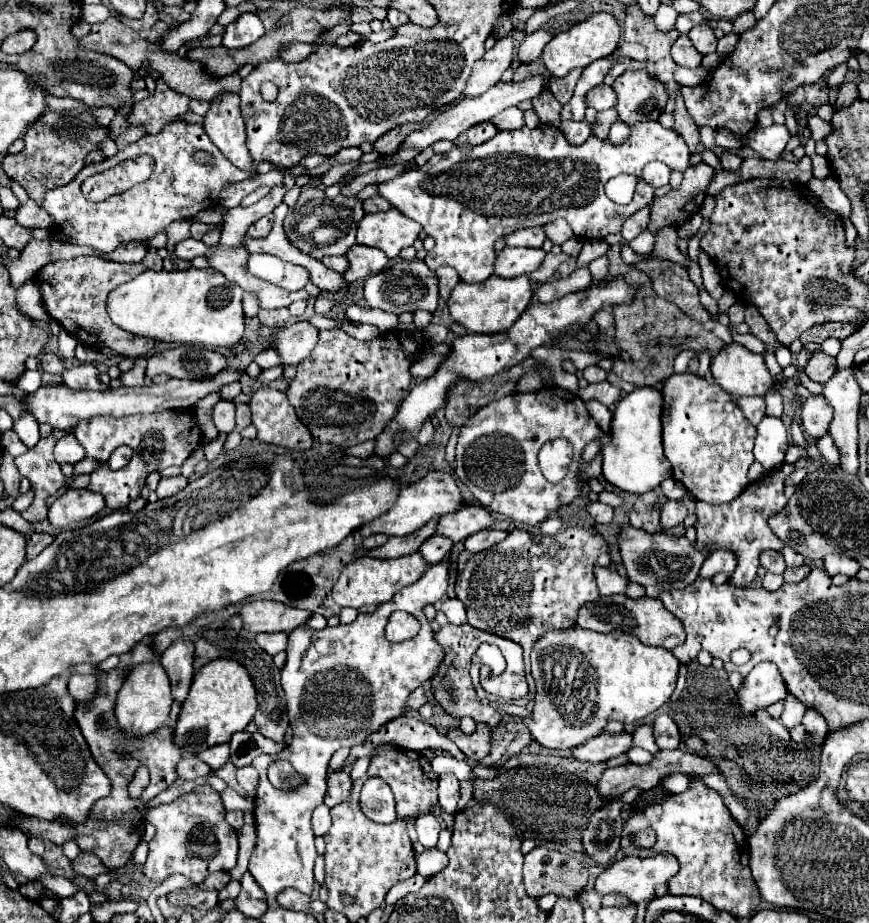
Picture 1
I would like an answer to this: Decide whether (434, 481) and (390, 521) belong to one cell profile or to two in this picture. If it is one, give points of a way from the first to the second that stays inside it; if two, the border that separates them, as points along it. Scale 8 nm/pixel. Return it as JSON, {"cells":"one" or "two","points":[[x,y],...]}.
{"cells":"one","points":[[417,501]]}

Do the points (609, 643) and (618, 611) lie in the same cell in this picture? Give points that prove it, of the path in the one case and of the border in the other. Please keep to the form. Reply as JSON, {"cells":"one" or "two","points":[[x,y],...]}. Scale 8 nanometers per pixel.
{"cells":"two","points":[[576,625],[602,633],[614,631],[629,633],[636,636],[647,646],[658,646],[672,651]]}

